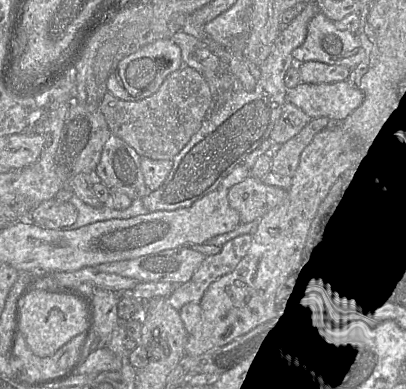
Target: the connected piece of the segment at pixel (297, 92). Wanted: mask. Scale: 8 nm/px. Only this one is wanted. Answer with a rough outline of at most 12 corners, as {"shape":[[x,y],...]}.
{"shape":[[348,80],[301,82],[286,101],[311,118],[344,121],[363,99]]}

